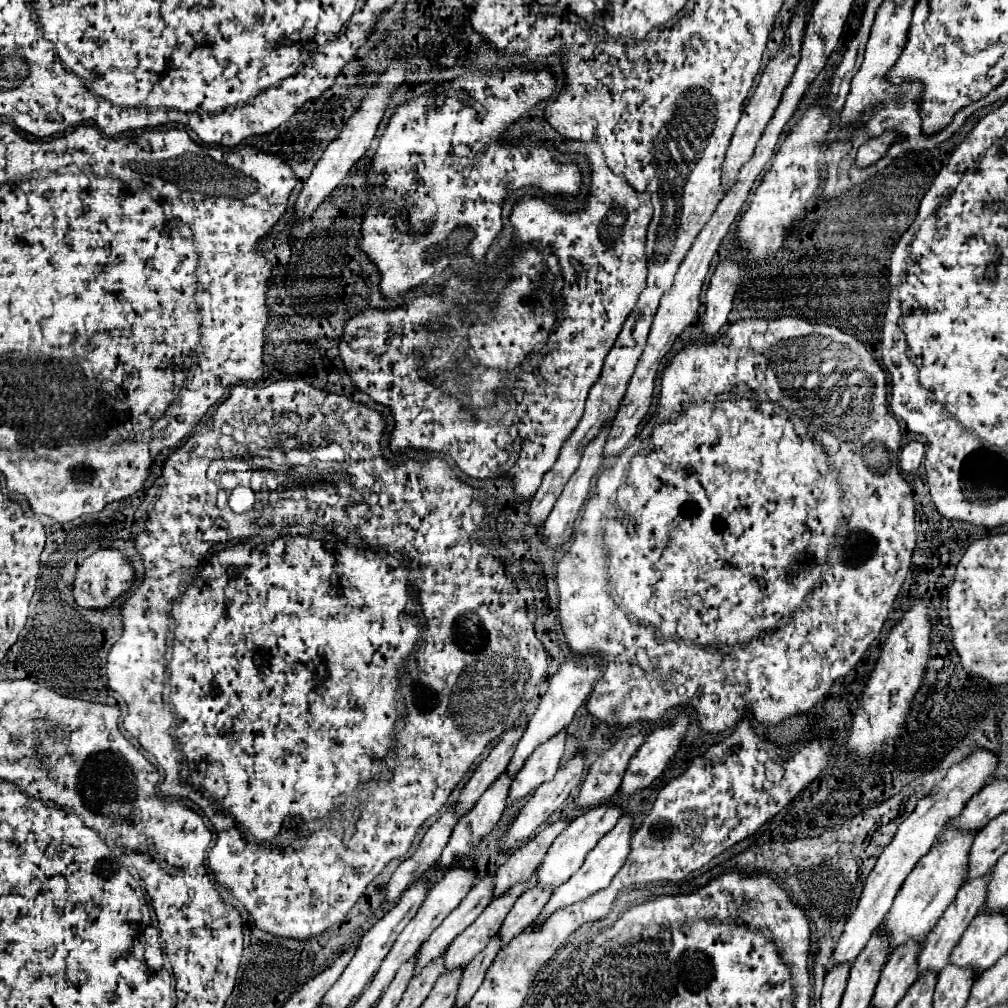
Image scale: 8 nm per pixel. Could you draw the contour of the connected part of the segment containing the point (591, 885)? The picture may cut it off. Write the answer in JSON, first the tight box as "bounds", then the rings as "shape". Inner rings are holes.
{"bounds":[536,816,632,926],"shape":[[[622,816],[618,820],[618,824],[604,838],[600,838],[600,842],[588,852],[588,856],[586,856],[584,864],[580,866],[580,870],[568,882],[564,882],[560,888],[554,890],[554,894],[548,900],[548,904],[544,906],[540,916],[536,918],[536,926],[544,924],[544,920],[548,916],[552,916],[552,912],[556,912],[558,908],[564,908],[564,906],[570,906],[574,902],[580,902],[586,896],[606,888],[610,884],[610,880],[616,876],[616,872],[622,868],[622,864],[624,864],[624,860],[626,860],[626,856],[630,852],[630,832],[632,832],[632,820],[630,820],[630,816]]]}

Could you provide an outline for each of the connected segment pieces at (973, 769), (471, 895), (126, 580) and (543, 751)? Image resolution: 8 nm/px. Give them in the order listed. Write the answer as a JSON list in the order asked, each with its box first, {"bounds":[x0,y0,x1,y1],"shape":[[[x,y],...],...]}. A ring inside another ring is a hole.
[{"bounds":[832,750,996,964],"shape":[[[976,750],[972,756],[968,756],[964,762],[954,764],[946,778],[936,784],[936,788],[932,788],[932,792],[922,798],[916,806],[916,810],[900,824],[894,840],[882,850],[874,870],[870,872],[866,884],[864,884],[864,892],[860,896],[860,902],[856,906],[856,912],[852,912],[852,916],[848,918],[844,932],[832,952],[832,960],[838,960],[838,964],[852,964],[856,960],[856,956],[860,956],[860,952],[864,950],[864,946],[868,944],[868,940],[872,938],[872,934],[880,928],[880,924],[884,922],[884,916],[888,914],[892,900],[896,896],[896,892],[900,890],[902,882],[906,880],[906,876],[912,872],[912,868],[916,866],[916,862],[932,848],[936,836],[944,830],[944,824],[958,816],[960,810],[964,808],[964,804],[984,786],[988,784],[988,780],[992,778],[992,772],[996,768],[996,756],[992,756],[992,752],[988,750]]]},{"bounds":[412,876,492,978],"shape":[[[486,876],[466,894],[466,898],[460,902],[460,906],[454,908],[444,918],[444,922],[430,934],[430,938],[420,946],[412,978],[418,976],[420,968],[424,968],[424,964],[430,964],[438,956],[442,956],[444,950],[448,948],[448,944],[482,914],[482,910],[490,904],[490,900],[492,900],[492,876]]]},{"bounds":[72,550,134,610],"shape":[[[100,550],[100,552],[92,554],[90,558],[86,558],[82,562],[82,566],[78,568],[76,578],[74,578],[72,596],[74,596],[76,604],[82,608],[102,610],[102,608],[110,606],[116,596],[126,592],[130,588],[132,580],[134,580],[134,570],[132,570],[130,560],[126,556],[122,556],[116,550]]]},{"bounds":[506,732,566,808],"shape":[[[560,732],[530,754],[524,768],[518,772],[518,776],[514,778],[514,782],[510,786],[510,792],[506,798],[506,808],[510,808],[514,802],[522,800],[524,796],[532,794],[540,784],[550,782],[556,776],[556,772],[560,768],[560,758],[564,752],[564,738],[566,738],[566,732]]]}]

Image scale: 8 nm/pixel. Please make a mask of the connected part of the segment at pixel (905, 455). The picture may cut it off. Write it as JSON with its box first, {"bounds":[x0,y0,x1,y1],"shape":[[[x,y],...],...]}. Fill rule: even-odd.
{"bounds":[900,442,926,472],"shape":[[[908,442],[902,450],[900,450],[900,468],[904,472],[912,472],[920,466],[922,458],[926,454],[926,446],[922,442]]]}

